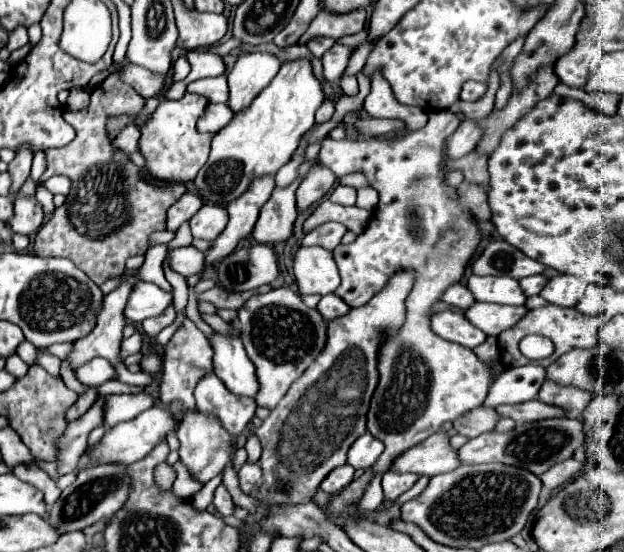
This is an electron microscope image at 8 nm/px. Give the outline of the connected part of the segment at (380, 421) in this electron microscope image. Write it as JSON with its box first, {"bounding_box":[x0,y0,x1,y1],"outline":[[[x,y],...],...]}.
{"bounding_box":[318,108,492,514],"outline":[[[446,108],[430,112],[428,124],[422,130],[406,132],[404,136],[322,140],[318,158],[324,166],[334,170],[338,178],[362,172],[380,194],[380,202],[368,228],[352,244],[340,244],[334,250],[342,280],[334,294],[348,306],[356,308],[382,290],[390,274],[398,268],[416,270],[416,284],[406,300],[406,324],[398,334],[390,336],[380,350],[380,384],[368,410],[368,432],[380,438],[386,444],[386,450],[364,476],[356,478],[346,486],[346,490],[332,496],[328,506],[330,514],[340,514],[348,504],[356,502],[364,494],[372,474],[386,472],[396,454],[438,432],[446,420],[454,420],[478,408],[492,384],[492,372],[488,366],[472,350],[434,336],[428,316],[430,306],[440,300],[442,292],[450,284],[460,282],[464,266],[470,262],[472,252],[482,238],[476,222],[470,220],[456,202],[454,188],[444,184],[442,168],[446,160],[442,142],[458,128],[458,124],[460,116]]]}

